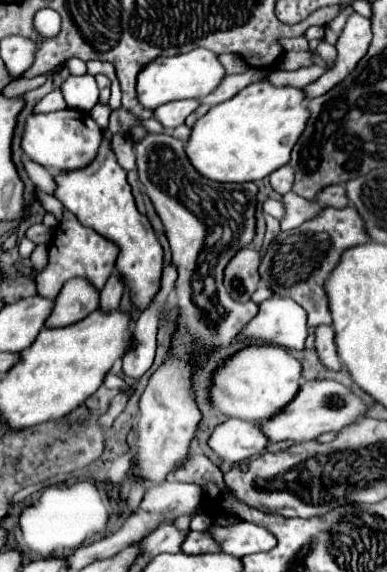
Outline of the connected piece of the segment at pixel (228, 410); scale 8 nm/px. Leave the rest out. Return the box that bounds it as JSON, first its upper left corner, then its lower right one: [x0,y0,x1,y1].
[212,345,302,423]

